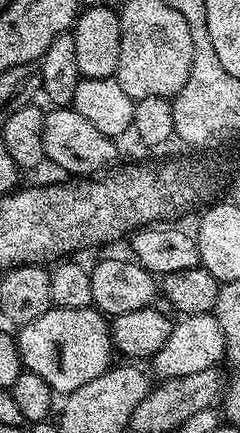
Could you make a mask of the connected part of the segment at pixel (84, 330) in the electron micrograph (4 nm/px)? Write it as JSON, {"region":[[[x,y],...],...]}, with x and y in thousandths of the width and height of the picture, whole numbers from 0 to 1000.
{"region":[[[221,709],[192,725],[175,725],[175,734],[142,734],[142,744],[96,751],[67,776],[67,794],[83,804],[88,843],[113,857],[158,864],[158,873],[183,875],[233,910],[279,910],[325,901],[325,891],[358,891],[358,882],[392,882],[392,873],[446,859],[475,841],[467,760],[433,723],[404,721],[396,709],[342,716],[258,716]]]}

